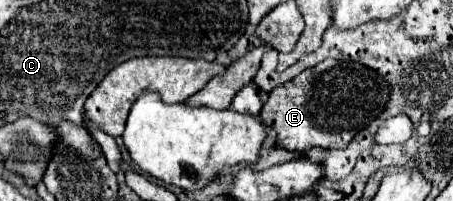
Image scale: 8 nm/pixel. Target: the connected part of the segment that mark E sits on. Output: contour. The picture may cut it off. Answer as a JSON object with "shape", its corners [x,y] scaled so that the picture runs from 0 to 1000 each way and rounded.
{"shape":[[[717,294],[700,313],[695,333],[673,343],[660,363],[651,393],[607,433],[594,463],[594,493],[585,502],[572,582],[585,622],[603,632],[611,652],[611,721],[634,731],[634,751],[656,751],[673,761],[691,731],[713,731],[713,741],[762,741],[770,701],[779,692],[784,662],[806,642],[850,532],[859,483],[859,423],[819,343],[810,343],[797,313],[775,313],[775,303],[740,303],[740,294]]]}

